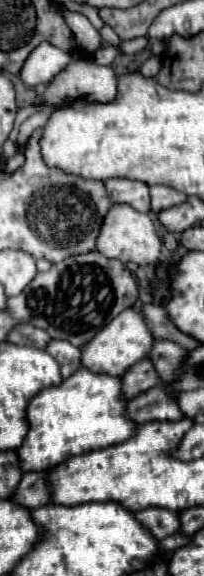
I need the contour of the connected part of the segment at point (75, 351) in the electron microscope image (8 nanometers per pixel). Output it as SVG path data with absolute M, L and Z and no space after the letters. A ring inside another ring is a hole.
M51 340L47 346L47 352L59 362L61 366L61 376L69 378L75 374L83 364L81 364L81 348L73 346L71 342L61 342L61 340Z

